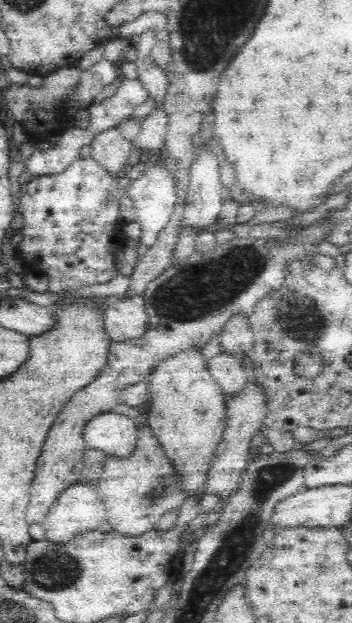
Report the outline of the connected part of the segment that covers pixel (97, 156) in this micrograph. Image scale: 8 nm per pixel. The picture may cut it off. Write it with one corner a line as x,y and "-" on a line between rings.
117,127
101,132
91,139
89,145
89,157
109,176
117,179
129,169
132,143
120,135

